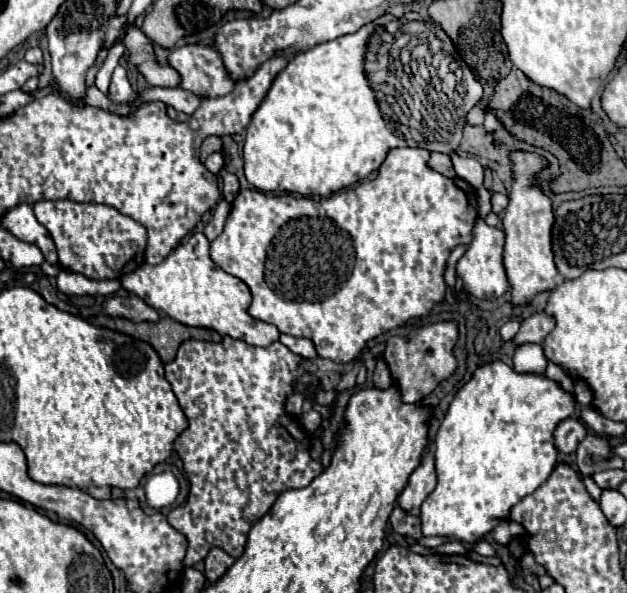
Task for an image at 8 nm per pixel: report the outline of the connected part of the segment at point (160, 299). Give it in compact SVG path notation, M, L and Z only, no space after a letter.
M193 233L191 237L187 237L159 265L145 263L137 271L125 275L121 279L121 285L125 291L139 295L147 305L163 311L183 325L213 329L219 335L229 335L257 347L267 347L279 339L279 331L275 325L261 323L247 313L247 307L251 303L249 287L241 279L221 271L215 265L209 255L209 241L203 233Z

